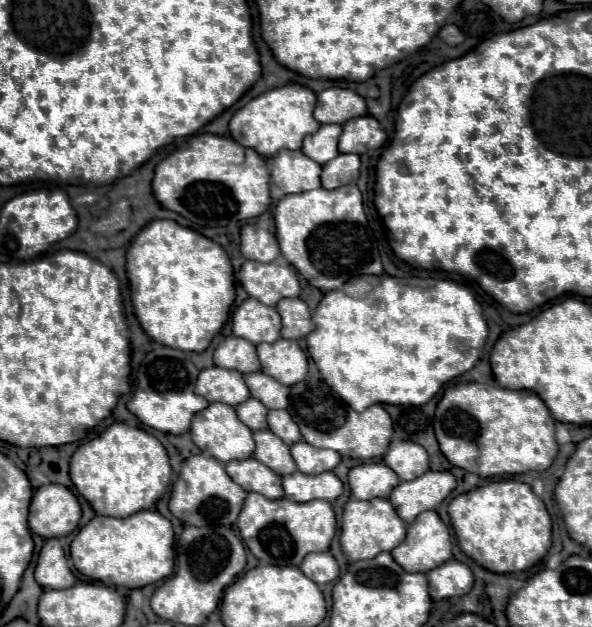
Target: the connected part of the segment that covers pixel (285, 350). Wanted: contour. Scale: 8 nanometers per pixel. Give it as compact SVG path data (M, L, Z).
M280 338L274 344L258 344L262 372L284 386L294 386L308 376L308 358L296 340Z

